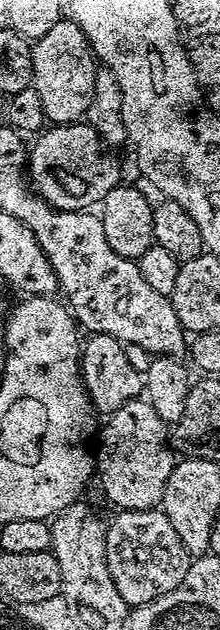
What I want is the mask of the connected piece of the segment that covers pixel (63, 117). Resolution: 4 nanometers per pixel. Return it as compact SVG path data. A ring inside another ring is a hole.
M74 20L56 22L44 38L33 41L32 86L40 94L40 102L44 102L44 114L51 125L76 124L85 117L99 69L84 30Z

